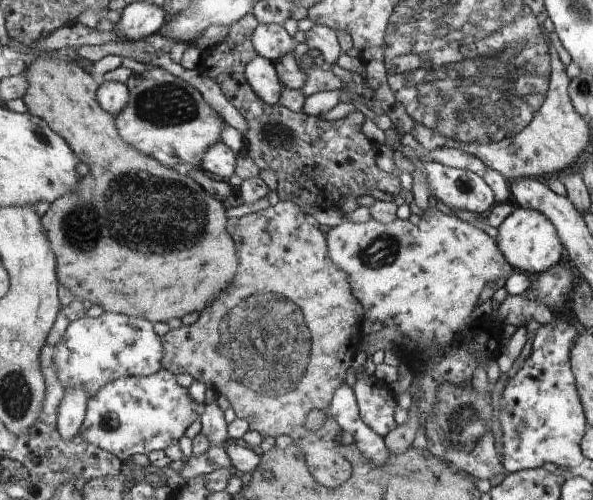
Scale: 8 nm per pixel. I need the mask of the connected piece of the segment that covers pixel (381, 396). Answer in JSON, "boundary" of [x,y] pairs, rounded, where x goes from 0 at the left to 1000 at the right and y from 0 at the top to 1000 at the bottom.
{"boundary":[[[607,736],[602,760],[594,772],[604,802],[607,834],[632,866],[651,874],[668,858],[664,826],[671,818],[664,786],[644,760],[634,758]]]}

